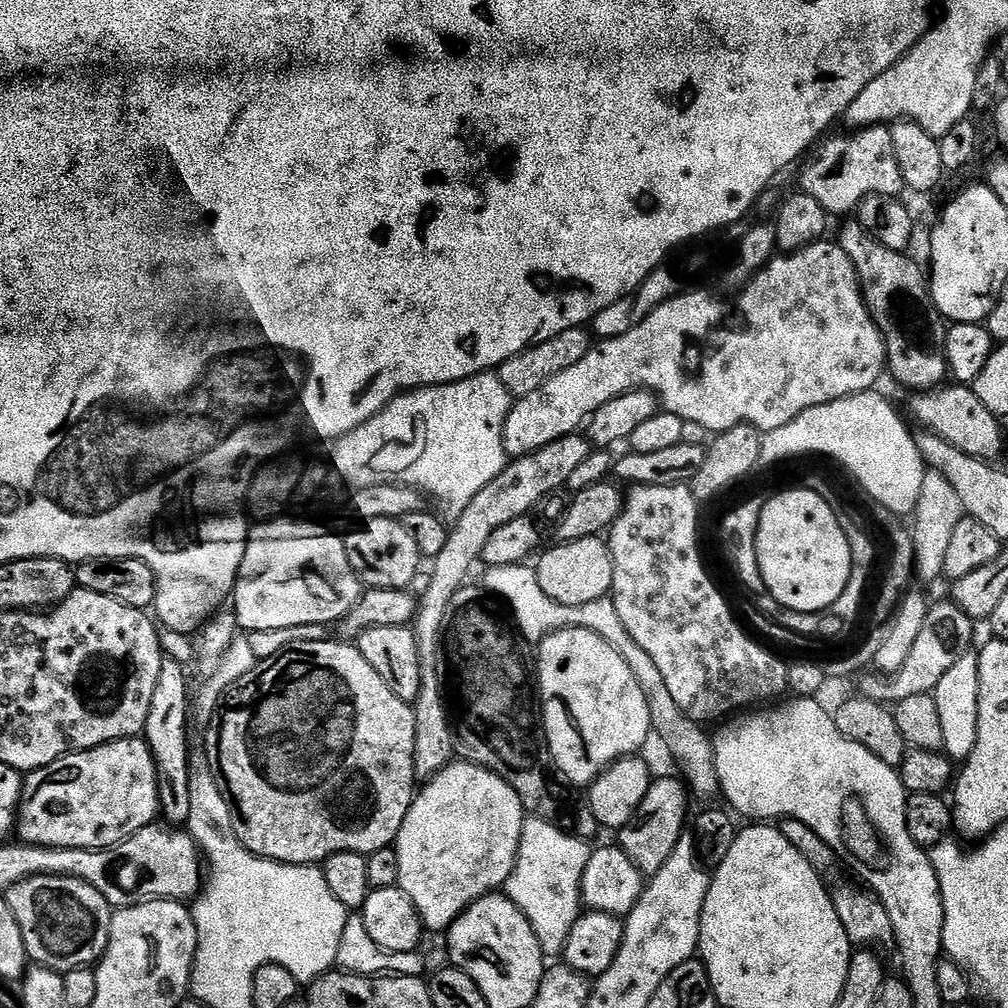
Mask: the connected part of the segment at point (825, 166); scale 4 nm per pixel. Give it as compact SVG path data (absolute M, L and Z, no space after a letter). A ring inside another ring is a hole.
M875 124L853 131L851 135L829 135L819 145L820 152L813 151L812 161L800 172L799 191L815 198L832 218L855 213L863 200L871 196L899 197L905 191L902 170L898 167L898 158L894 158L891 127Z

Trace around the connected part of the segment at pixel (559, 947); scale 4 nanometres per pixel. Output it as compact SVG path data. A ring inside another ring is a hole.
M528 818L525 819L522 826L522 838L518 846L516 865L508 879L506 895L530 922L530 926L534 930L534 938L538 938L538 946L544 952L545 957L556 958L563 953L566 938L570 938L570 930L574 930L574 922L582 914L580 883L590 855L590 848L588 847L589 845L579 836L568 830L563 832L560 826L557 826L551 820Z

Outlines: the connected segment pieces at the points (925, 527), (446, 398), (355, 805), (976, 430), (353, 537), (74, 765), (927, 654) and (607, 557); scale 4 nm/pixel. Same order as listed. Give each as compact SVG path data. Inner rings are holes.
M925 471L916 510L910 516L910 521L912 520L910 531L914 546L914 576L917 581L919 579L936 580L944 576L949 543L954 529L958 527L958 522L964 520L965 515L962 498L958 498L954 486L950 486L950 482L946 482L946 478L941 472Z
M495 371L480 372L453 384L414 388L394 397L382 411L374 414L374 418L362 422L362 426L335 441L331 445L331 467L334 472L336 467L337 474L345 480L343 483L352 490L379 484L404 484L415 488L425 497L433 496L440 503L438 512L445 521L455 522L462 510L470 506L470 498L474 498L482 486L494 482L509 462L508 451L504 449L504 427L513 403L514 398L506 386L502 386Z
M325 638L323 640L300 640L290 648L285 648L269 660L259 661L257 668L250 674L246 674L242 678L238 678L238 682L233 684L224 698L220 702L218 709L218 720L220 716L220 741L217 742L216 748L207 749L206 755L209 761L214 762L218 769L219 779L222 781L222 791L224 800L230 806L232 811L232 829L236 832L236 837L242 842L242 846L246 846L246 850L250 850L256 856L262 856L265 860L276 860L280 864L307 864L309 866L319 865L325 860L329 860L334 854L342 854L343 852L353 852L354 854L362 854L369 857L373 852L382 850L383 848L391 848L396 843L396 835L402 830L402 822L406 822L406 814L410 810L413 800L416 798L418 791L418 777L414 770L414 707L409 701L398 698L398 694L394 694L394 690L390 690L390 686L386 686L386 682L382 682L382 678L378 674L378 670L374 670L374 666L370 666L370 662L366 662L366 658L362 658L359 647L352 642L344 642L348 644L339 644L336 640Z
M941 386L930 392L918 392L911 398L912 400L912 416L920 423L919 427L924 430L931 430L937 436L946 438L946 442L950 442L950 446L954 446L958 450L962 450L966 454L970 454L979 460L996 462L1000 456L1000 451L1004 448L1004 428L1001 417L995 416L990 410L986 410L986 406L982 406L982 401L978 399L978 394L972 392L968 386Z
M378 518L365 520L353 530L349 536L343 537L346 546L346 558L350 558L350 566L354 566L356 576L365 589L409 587L408 583L416 576L422 557L418 544L410 538L410 530L399 520Z
M133 738L130 740L115 740L109 744L103 744L97 748L91 748L85 752L71 752L68 756L63 756L60 760L54 761L48 768L40 768L36 772L27 773L22 780L22 791L20 793L20 806L16 813L15 835L21 836L25 845L45 850L59 850L71 848L73 850L112 850L123 845L125 840L130 839L143 828L149 827L153 823L152 819L157 819L160 811L158 802L158 782L156 781L156 763L152 757L152 751L148 748L147 740L143 738Z
M933 603L926 614L926 622L922 622L922 634L918 634L918 642L914 642L914 650L910 650L910 656L903 663L902 670L891 673L885 679L888 681L884 684L883 699L895 702L902 698L911 698L913 694L932 693L938 686L942 674L950 670L950 666L963 652L973 647L972 628L974 621L957 604Z
M591 536L569 544L560 542L555 546L557 548L549 552L541 551L540 561L534 565L538 586L542 586L554 602L562 602L562 606L586 606L603 601L611 593L614 562L607 543L601 537Z

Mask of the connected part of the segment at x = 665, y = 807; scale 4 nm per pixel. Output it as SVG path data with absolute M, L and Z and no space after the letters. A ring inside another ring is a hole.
M664 776L653 779L650 790L646 790L646 798L642 798L642 806L638 806L636 817L626 827L619 829L619 848L634 862L640 873L651 878L674 854L674 846L678 846L680 837L685 835L684 819L688 816L689 795L679 779L671 780Z

